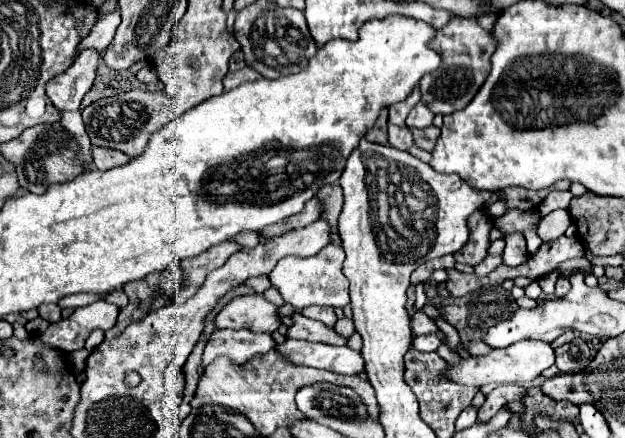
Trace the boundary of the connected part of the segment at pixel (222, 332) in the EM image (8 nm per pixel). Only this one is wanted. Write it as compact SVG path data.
M216 329L204 347L202 367L220 355L226 355L236 365L244 365L248 359L264 355L274 347L276 341L268 333L252 333L248 329Z

